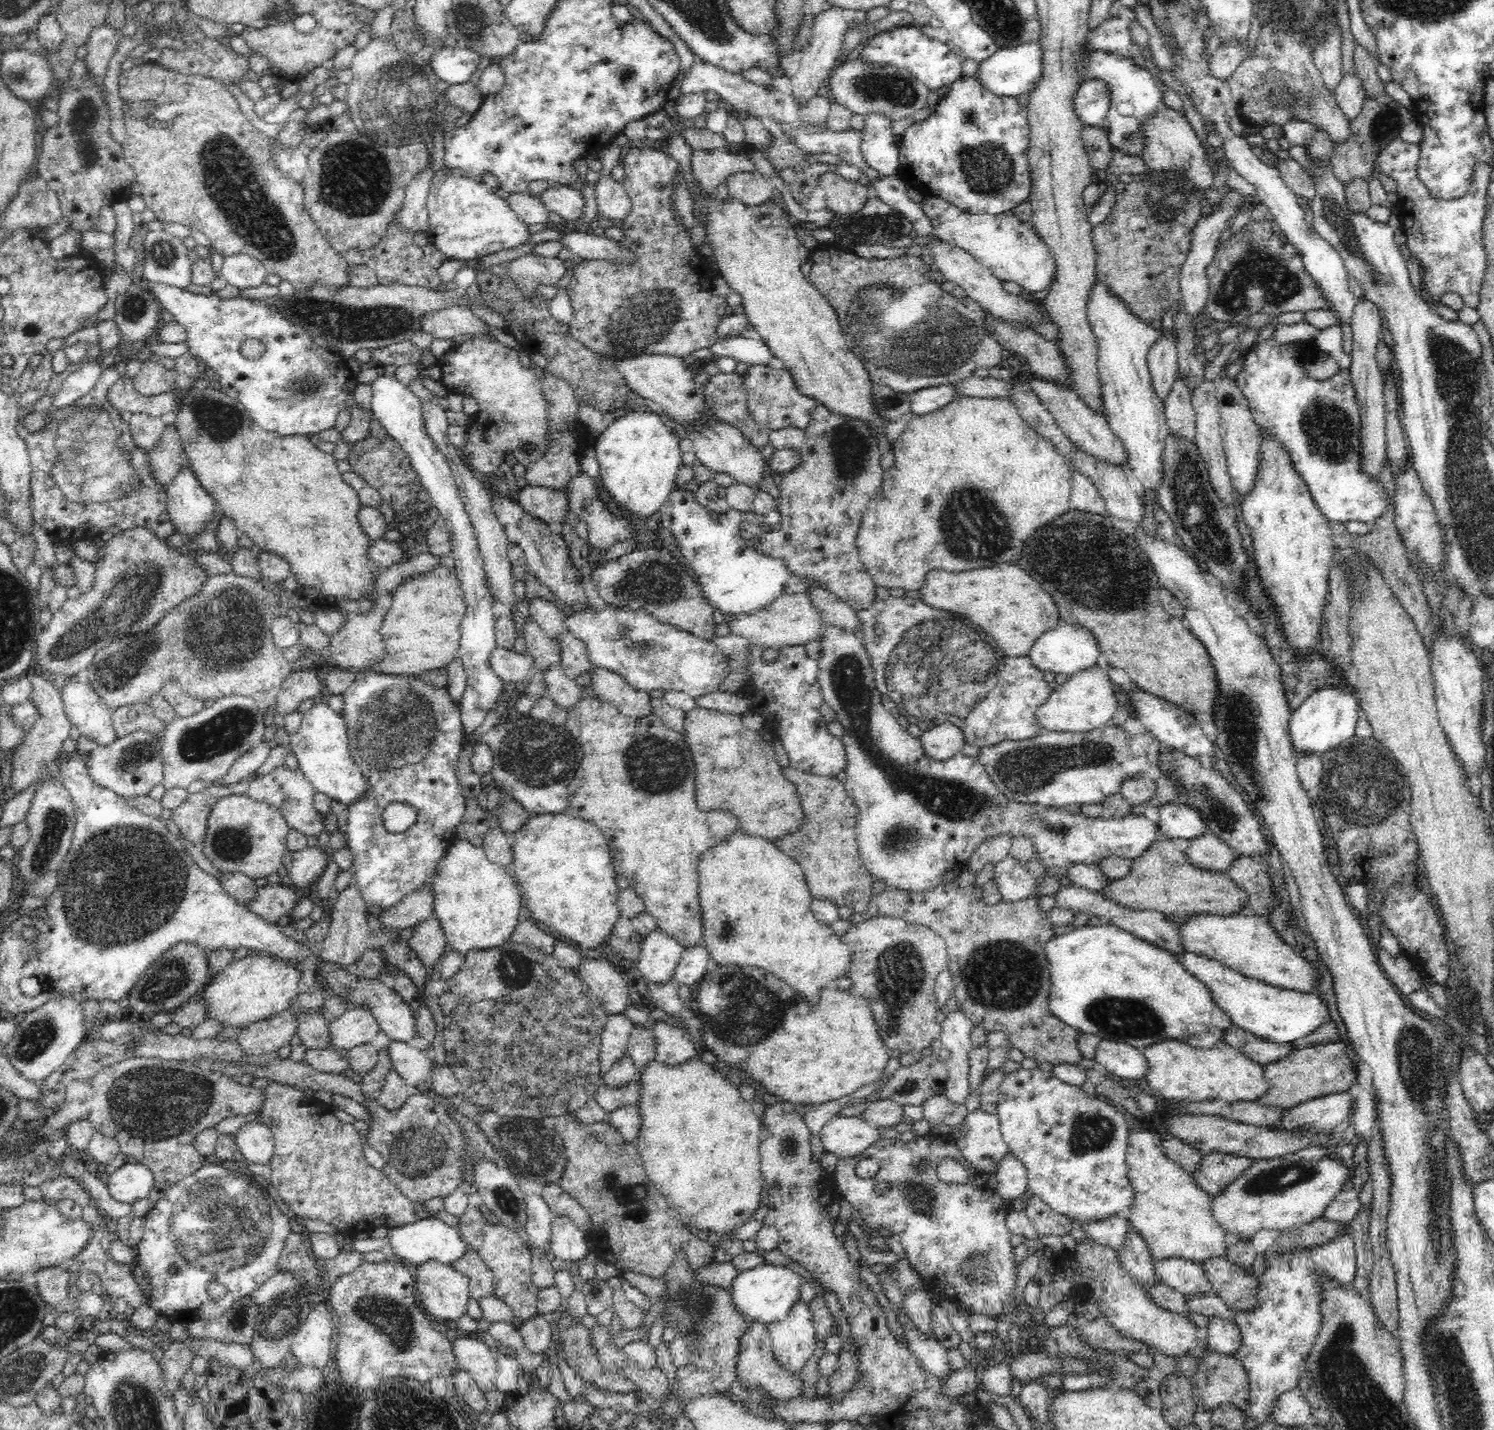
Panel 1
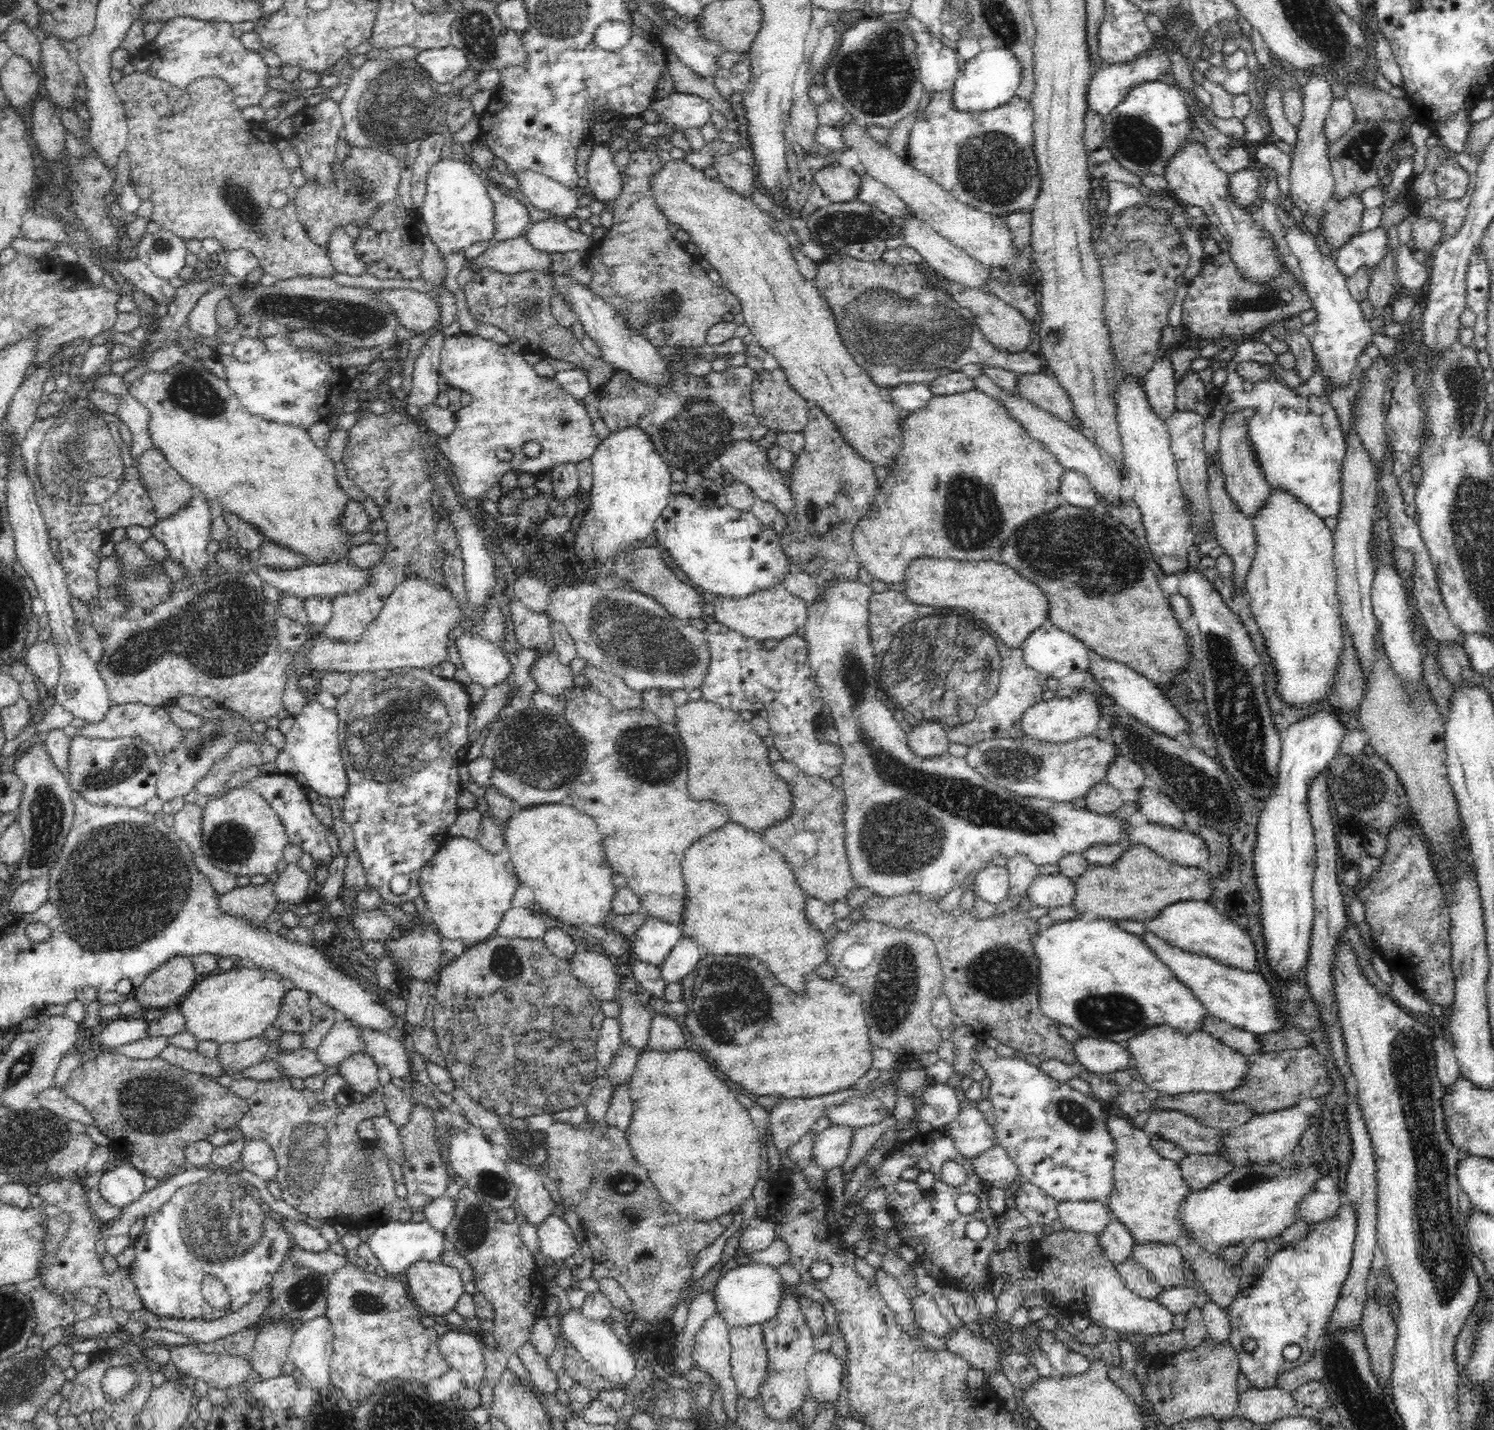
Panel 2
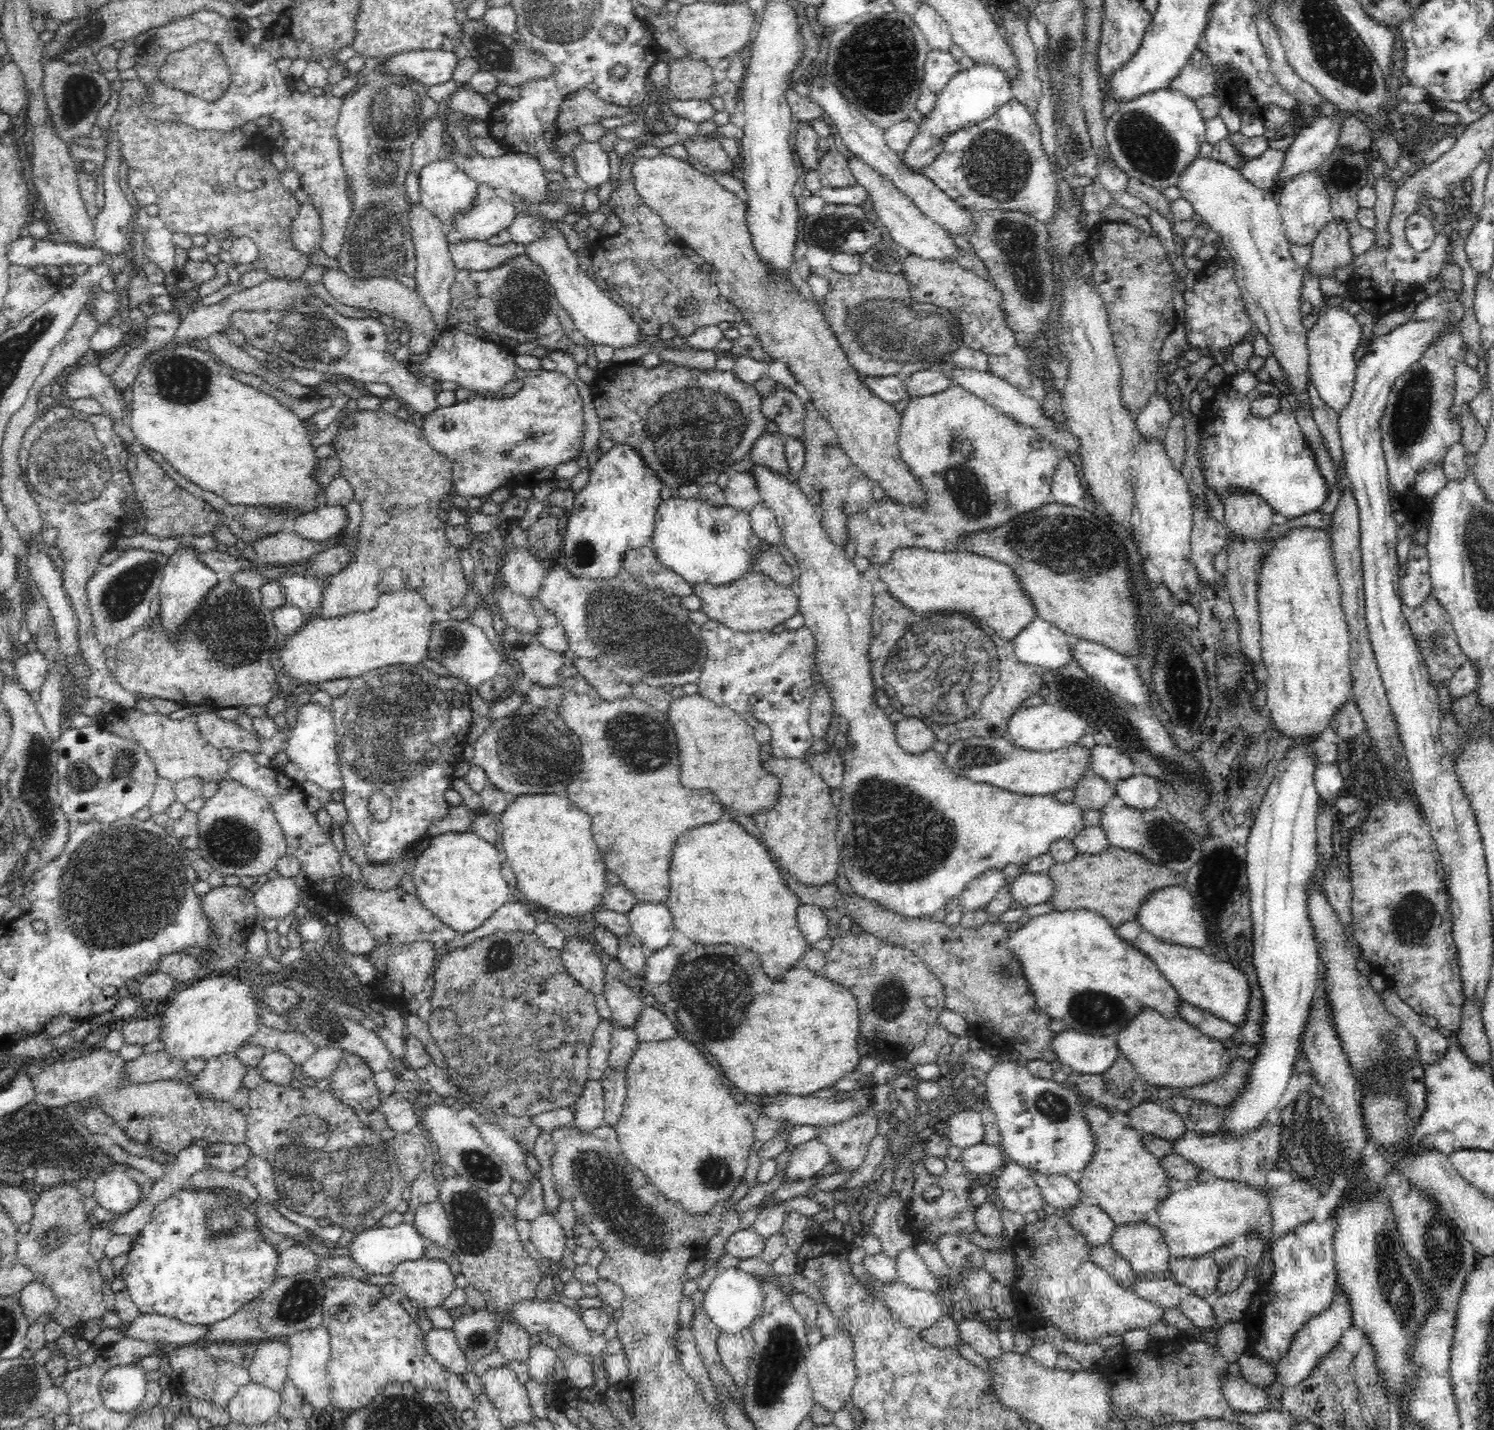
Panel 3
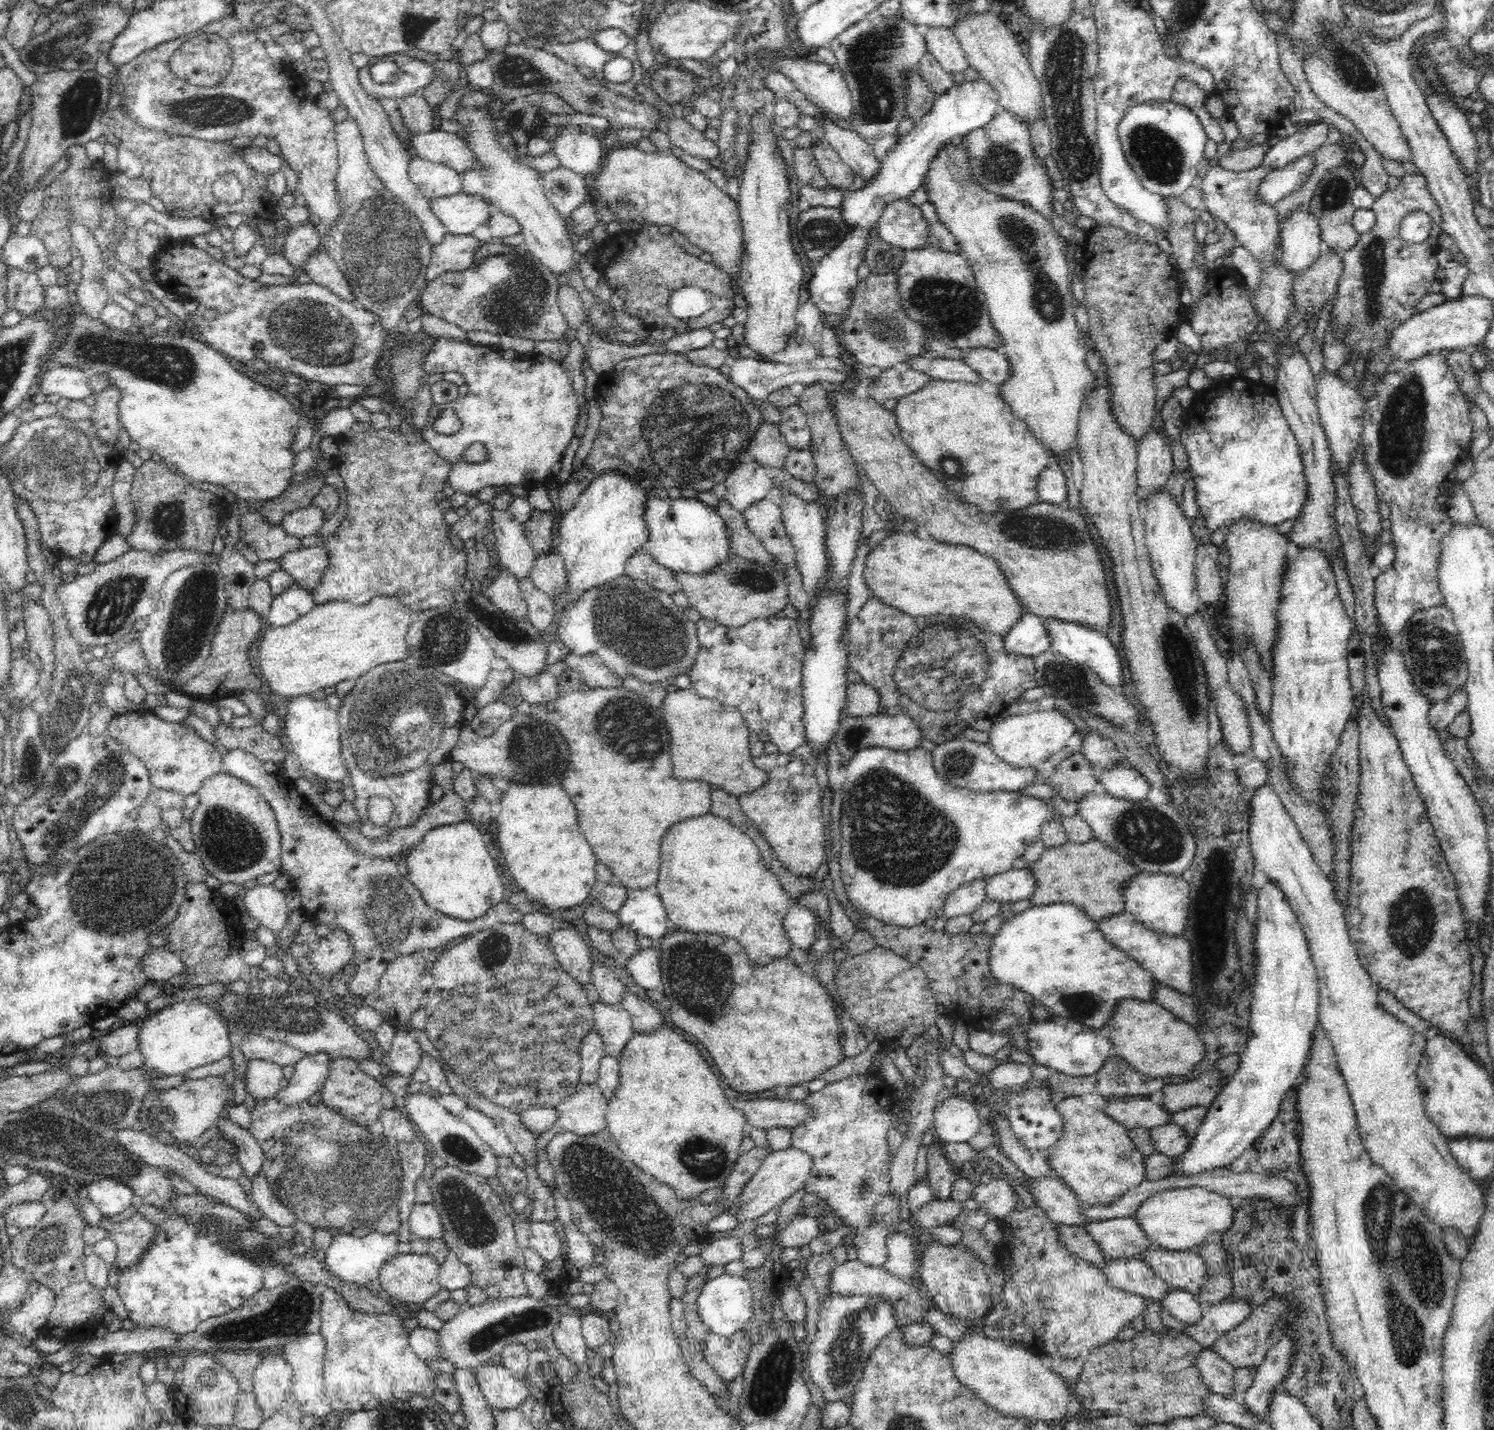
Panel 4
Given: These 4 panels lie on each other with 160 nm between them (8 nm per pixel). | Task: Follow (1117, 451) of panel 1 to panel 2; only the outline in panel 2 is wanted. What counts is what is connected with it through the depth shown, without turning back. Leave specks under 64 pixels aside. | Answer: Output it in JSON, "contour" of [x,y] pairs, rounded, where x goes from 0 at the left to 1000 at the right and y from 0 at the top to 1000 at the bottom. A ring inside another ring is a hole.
{"contour":[[[699,260],[681,262],[680,271],[684,278],[696,284],[697,287],[714,294],[718,300],[726,302],[722,292],[719,291],[716,276],[705,263]]]}

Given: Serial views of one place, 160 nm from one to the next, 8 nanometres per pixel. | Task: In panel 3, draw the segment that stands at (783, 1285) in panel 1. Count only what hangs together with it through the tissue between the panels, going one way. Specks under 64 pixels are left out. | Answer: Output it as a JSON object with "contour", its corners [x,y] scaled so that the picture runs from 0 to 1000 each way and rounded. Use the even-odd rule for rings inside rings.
{"contour":[[[493,885],[482,888],[477,894],[474,902],[471,903],[471,916],[476,922],[482,931],[494,933],[504,924],[511,917],[510,897],[505,891],[497,890]]]}

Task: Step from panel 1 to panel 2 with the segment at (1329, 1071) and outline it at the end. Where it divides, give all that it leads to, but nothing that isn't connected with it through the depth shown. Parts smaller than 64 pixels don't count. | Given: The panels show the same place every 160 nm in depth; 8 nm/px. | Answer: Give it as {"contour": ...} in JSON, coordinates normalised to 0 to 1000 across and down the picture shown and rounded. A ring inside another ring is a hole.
{"contour":[[[880,732],[862,734],[854,736],[839,736],[835,738],[835,757],[824,764],[817,764],[815,766],[822,771],[833,772],[838,778],[846,779],[867,773],[873,768],[886,768],[892,761],[886,741]]]}

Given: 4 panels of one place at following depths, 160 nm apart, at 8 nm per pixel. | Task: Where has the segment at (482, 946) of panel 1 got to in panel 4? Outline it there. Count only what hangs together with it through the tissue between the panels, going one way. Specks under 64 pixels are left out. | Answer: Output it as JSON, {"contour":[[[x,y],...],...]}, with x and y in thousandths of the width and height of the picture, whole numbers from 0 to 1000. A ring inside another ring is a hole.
{"contour":[[[315,573],[286,581],[274,594],[271,601],[272,607],[273,607],[272,613],[281,623],[285,632],[301,641],[308,643],[309,644],[317,644],[324,641],[329,634],[339,628],[339,624],[337,622],[339,617],[332,610],[332,603],[329,601],[329,599],[325,594],[324,580]]]}

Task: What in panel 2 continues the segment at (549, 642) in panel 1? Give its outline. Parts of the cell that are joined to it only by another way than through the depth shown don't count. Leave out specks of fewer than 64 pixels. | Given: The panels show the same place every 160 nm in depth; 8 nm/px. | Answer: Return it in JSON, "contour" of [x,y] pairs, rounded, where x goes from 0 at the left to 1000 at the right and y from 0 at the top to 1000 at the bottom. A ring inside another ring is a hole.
{"contour":[[[346,419],[341,421],[341,428],[345,448],[350,452],[361,455],[368,449],[369,435],[365,429],[359,430]]]}

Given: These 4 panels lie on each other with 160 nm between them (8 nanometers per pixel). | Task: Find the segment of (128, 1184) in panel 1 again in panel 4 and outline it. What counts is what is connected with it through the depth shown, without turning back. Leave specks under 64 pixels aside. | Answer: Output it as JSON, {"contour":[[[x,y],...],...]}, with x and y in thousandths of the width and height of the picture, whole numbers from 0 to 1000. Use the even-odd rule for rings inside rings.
{"contour":[[[74,824],[61,826],[58,831],[58,837],[64,842],[70,852],[83,848],[84,845],[88,843],[90,836],[89,832],[86,829]]]}

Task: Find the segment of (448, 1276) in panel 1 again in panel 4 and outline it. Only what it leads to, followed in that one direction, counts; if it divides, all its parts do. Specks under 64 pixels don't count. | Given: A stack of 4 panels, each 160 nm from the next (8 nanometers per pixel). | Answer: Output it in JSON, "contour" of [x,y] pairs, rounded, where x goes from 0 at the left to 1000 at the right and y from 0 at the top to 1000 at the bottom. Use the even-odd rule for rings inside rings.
{"contour":[[[270,874],[270,876],[264,877],[258,883],[256,887],[254,887],[253,895],[254,895],[256,905],[260,908],[264,906],[269,911],[276,913],[282,912],[295,901],[295,899],[293,897],[294,887],[295,884],[291,882],[290,878],[280,878]]]}

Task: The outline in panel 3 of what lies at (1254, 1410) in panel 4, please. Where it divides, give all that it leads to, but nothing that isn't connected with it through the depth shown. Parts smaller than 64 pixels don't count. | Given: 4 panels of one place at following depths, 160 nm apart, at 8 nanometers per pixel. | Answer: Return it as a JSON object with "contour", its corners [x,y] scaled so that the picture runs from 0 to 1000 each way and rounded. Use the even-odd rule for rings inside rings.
{"contour":[[[895,901],[892,905],[892,910],[890,913],[886,916],[882,920],[878,921],[869,932],[867,933],[866,938],[863,938],[863,943],[859,947],[858,951],[854,952],[853,955],[853,967],[847,969],[847,973],[850,977],[850,979],[857,979],[859,973],[870,968],[873,964],[877,962],[879,957],[882,954],[882,952],[889,945],[891,945],[894,939],[897,939],[898,931],[900,931],[906,927],[904,917],[904,910],[903,908]]]}

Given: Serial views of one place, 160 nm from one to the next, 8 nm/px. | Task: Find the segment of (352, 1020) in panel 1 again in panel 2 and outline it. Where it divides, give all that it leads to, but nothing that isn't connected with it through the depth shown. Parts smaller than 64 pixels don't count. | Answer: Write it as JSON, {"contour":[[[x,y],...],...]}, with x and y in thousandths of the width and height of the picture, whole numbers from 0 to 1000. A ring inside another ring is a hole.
{"contour":[[[226,715],[220,722],[220,724],[216,726],[214,731],[212,733],[212,739],[217,745],[226,745],[233,738],[243,734],[244,729],[242,727],[242,721],[240,717],[236,717],[234,715]]]}

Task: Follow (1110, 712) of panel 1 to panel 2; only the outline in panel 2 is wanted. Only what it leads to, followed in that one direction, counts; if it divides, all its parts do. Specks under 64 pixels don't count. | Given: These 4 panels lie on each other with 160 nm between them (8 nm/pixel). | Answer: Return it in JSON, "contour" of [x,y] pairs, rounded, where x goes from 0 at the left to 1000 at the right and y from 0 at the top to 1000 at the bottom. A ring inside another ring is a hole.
{"contour":[[[724,484],[719,485],[718,488],[705,487],[705,490],[695,490],[683,501],[683,510],[685,515],[693,516],[696,519],[714,520],[734,513],[736,503],[736,492],[734,491],[734,487]]]}

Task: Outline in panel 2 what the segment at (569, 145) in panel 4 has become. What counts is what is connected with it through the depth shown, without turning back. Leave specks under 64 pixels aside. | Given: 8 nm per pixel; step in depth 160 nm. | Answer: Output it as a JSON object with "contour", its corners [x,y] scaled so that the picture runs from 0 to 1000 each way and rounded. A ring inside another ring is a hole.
{"contour":[[[398,100],[394,110],[392,122],[394,131],[403,143],[410,144],[412,138],[416,136],[416,120],[410,111],[410,104],[404,100]]]}

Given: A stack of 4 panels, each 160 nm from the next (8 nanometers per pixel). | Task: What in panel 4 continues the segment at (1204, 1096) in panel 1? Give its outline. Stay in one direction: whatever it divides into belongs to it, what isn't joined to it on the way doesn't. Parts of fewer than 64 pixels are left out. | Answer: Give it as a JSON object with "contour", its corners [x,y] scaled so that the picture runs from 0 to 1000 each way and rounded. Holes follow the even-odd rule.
{"contour":[[[755,699],[747,703],[747,709],[740,718],[748,737],[760,748],[771,754],[798,753],[807,737],[807,731],[801,720],[788,712],[774,701]]]}

